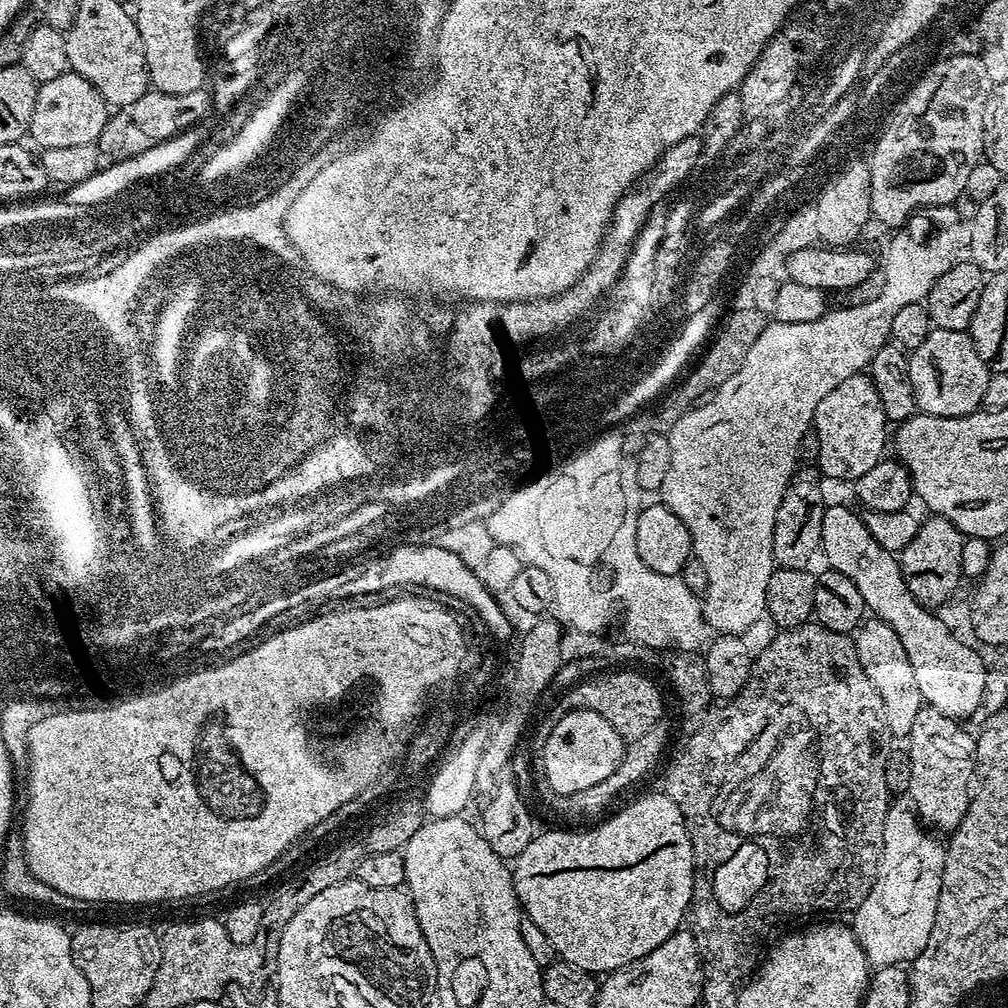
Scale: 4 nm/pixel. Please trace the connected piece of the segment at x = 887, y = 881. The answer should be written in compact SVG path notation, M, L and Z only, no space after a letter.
M893 803L889 807L884 827L884 852L880 856L880 874L850 921L851 930L872 966L907 965L918 958L922 950L926 950L930 930L934 930L946 848L943 843L939 844L934 837L928 836L929 829L905 804Z

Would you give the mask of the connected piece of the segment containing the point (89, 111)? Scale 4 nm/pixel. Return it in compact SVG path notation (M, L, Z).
M70 70L39 85L27 135L32 138L31 143L40 150L54 146L95 144L98 134L102 134L102 126L106 126L109 115L110 105L102 98L98 89L86 82L86 78Z

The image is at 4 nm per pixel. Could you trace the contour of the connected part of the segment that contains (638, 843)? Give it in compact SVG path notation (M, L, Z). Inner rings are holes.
M663 794L640 796L633 804L626 805L621 812L614 812L607 818L601 819L595 826L588 826L583 830L564 830L568 832L544 832L541 836L540 833L533 835L530 846L526 846L526 850L522 850L522 854L516 857L512 868L512 885L516 891L516 899L520 901L523 915L532 920L534 926L538 926L538 930L542 930L542 934L550 938L550 942L554 942L554 950L559 959L593 974L607 974L626 967L630 962L646 958L650 950L658 950L658 946L662 946L666 938L681 931L683 924L680 923L683 920L685 923L692 906L692 891L696 877L696 861L692 859L690 834L686 830L678 806L674 806L669 796Z

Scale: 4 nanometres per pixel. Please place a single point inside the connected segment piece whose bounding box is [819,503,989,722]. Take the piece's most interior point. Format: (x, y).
(951, 676)

